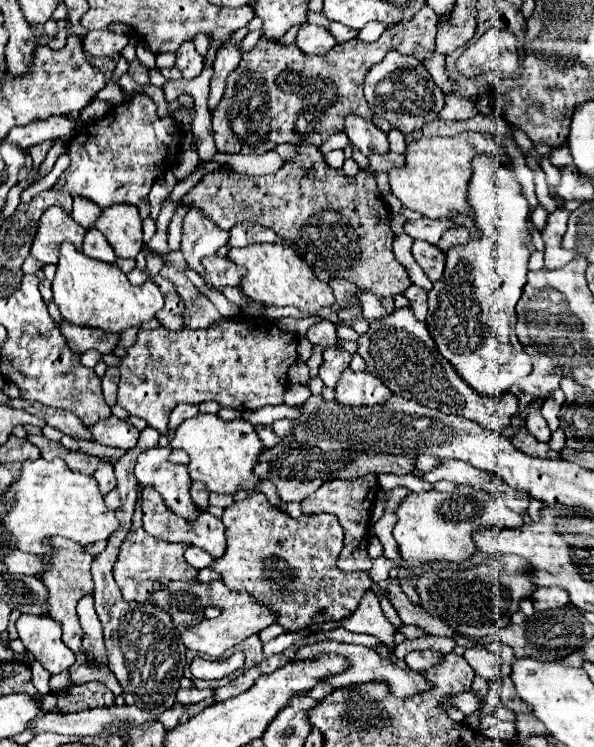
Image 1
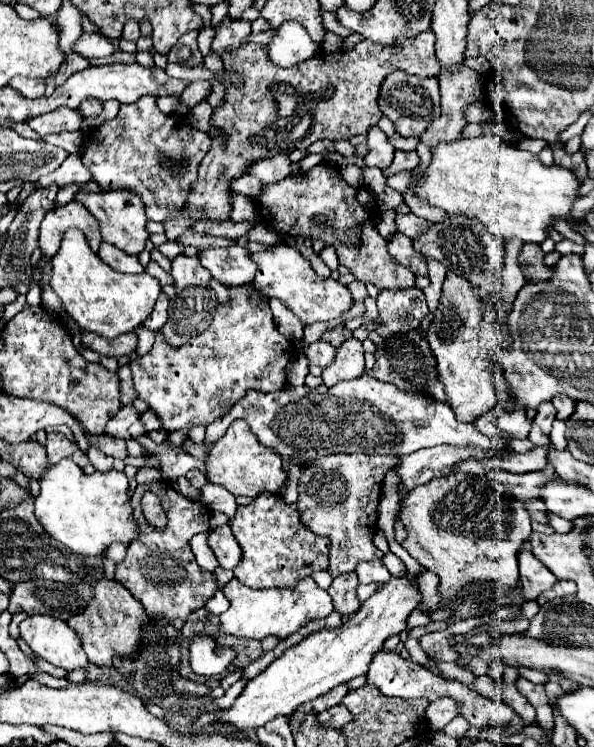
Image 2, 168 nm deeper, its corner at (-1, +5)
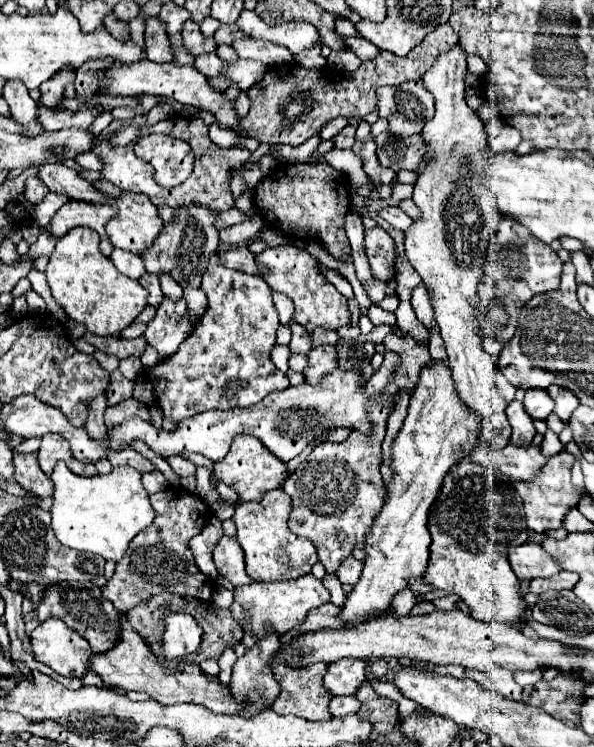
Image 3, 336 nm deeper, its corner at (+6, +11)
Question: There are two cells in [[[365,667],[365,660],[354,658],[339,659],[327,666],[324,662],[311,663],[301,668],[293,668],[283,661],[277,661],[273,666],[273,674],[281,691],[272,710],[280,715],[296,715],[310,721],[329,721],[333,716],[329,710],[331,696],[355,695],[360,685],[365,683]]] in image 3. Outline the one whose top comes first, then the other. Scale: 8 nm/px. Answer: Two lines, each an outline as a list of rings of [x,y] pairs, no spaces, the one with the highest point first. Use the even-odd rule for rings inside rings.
[[[344,658],[327,665],[323,687],[331,696],[355,695],[365,683],[366,663],[362,659]]]
[[[283,661],[275,662],[273,674],[275,680],[281,686],[279,697],[274,701],[272,710],[280,715],[296,715],[301,719],[310,721],[329,721],[333,715],[330,714],[329,703],[331,695],[323,687],[323,678],[327,671],[324,662],[311,663],[306,667],[293,668]]]

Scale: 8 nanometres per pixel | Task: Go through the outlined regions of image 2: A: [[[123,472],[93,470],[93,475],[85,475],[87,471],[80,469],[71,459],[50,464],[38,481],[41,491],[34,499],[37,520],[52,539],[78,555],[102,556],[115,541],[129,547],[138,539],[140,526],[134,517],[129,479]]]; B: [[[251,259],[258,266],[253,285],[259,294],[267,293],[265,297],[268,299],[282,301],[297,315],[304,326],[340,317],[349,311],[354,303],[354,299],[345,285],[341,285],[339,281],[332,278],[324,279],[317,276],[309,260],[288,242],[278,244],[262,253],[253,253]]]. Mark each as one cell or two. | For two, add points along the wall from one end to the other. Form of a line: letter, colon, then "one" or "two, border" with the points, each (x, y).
A: one
B: one

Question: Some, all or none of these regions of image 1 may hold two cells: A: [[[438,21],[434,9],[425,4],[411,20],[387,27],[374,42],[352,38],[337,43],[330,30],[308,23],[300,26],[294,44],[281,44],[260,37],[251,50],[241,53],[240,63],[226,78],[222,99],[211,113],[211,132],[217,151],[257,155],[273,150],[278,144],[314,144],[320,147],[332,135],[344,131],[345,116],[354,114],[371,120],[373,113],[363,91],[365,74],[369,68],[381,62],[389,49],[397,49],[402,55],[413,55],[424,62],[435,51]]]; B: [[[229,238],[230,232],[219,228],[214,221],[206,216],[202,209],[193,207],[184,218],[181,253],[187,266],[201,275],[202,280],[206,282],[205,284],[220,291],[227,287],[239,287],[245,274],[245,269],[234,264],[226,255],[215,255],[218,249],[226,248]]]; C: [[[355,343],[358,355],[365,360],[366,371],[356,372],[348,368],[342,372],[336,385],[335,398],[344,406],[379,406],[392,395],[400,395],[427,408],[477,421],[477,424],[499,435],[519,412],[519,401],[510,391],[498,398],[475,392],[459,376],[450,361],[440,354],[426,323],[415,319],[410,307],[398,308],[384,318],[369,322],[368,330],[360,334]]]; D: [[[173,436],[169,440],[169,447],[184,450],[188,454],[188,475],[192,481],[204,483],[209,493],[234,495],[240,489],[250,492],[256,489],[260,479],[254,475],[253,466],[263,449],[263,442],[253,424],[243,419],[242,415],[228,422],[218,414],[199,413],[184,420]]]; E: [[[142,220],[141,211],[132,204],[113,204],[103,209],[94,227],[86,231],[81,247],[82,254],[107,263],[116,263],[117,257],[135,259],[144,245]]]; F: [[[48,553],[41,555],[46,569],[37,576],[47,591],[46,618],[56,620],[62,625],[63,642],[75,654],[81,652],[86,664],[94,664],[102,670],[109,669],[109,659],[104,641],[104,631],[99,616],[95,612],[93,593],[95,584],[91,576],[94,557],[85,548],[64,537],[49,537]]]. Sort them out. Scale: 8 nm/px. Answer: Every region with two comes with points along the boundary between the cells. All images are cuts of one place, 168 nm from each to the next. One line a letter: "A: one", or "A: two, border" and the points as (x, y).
A: two, border (295, 42), (307, 54), (323, 53), (336, 43)
B: two, border (214, 255), (207, 254), (200, 261), (202, 266), (201, 274)
C: two, border (366, 371), (375, 375), (393, 394)
D: one
E: two, border (93, 227), (101, 233), (117, 256)
F: two, border (92, 594), (86, 594), (75, 607), (82, 633), (80, 638), (81, 651)

